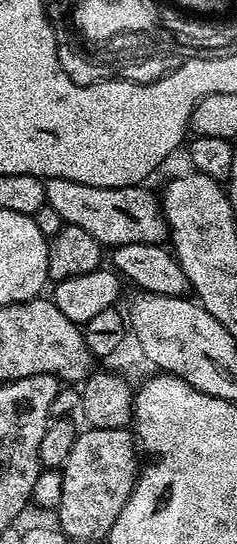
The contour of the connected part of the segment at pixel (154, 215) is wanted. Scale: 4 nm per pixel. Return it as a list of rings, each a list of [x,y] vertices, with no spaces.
[[[54,178],[45,181],[45,196],[46,203],[52,206],[63,223],[88,231],[88,234],[92,234],[108,248],[131,245],[135,242],[161,243],[168,232],[157,195],[154,196],[143,185],[102,188]]]

